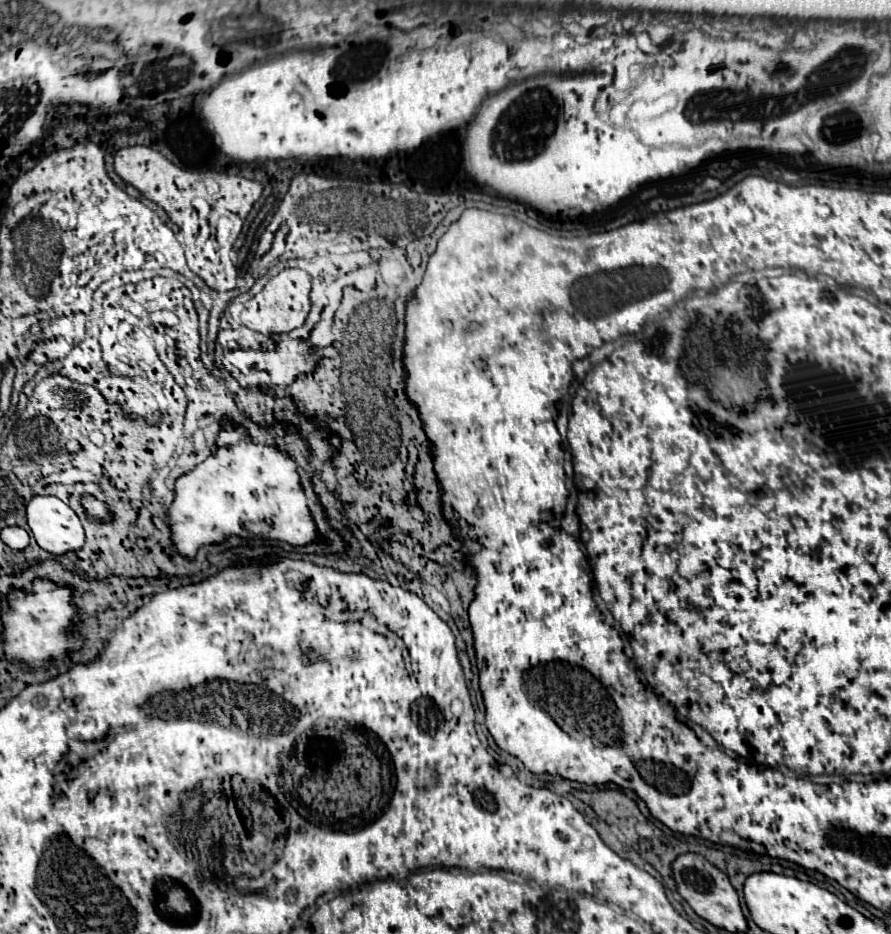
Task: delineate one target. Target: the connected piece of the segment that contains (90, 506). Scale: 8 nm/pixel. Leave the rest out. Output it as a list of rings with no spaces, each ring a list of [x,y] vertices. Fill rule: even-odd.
[[[83,493],[83,495],[79,497],[79,503],[81,503],[81,507],[85,509],[89,521],[105,523],[105,521],[113,521],[113,517],[115,517],[111,505],[105,503],[105,501],[101,501],[101,499],[97,499],[97,497],[91,495],[91,493]]]

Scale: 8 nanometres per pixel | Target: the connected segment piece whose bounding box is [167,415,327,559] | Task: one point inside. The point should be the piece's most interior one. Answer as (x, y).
(242, 485)

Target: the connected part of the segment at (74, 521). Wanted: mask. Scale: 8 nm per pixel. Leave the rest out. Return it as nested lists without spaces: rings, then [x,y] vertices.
[[[33,497],[27,505],[27,523],[37,545],[51,555],[79,551],[85,543],[77,513],[57,497]]]

